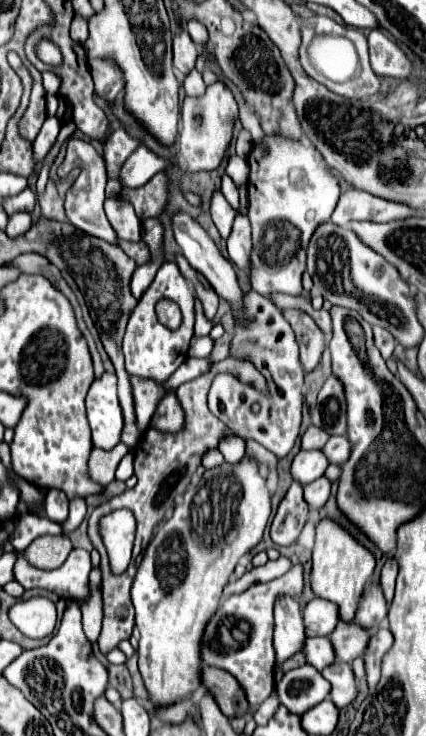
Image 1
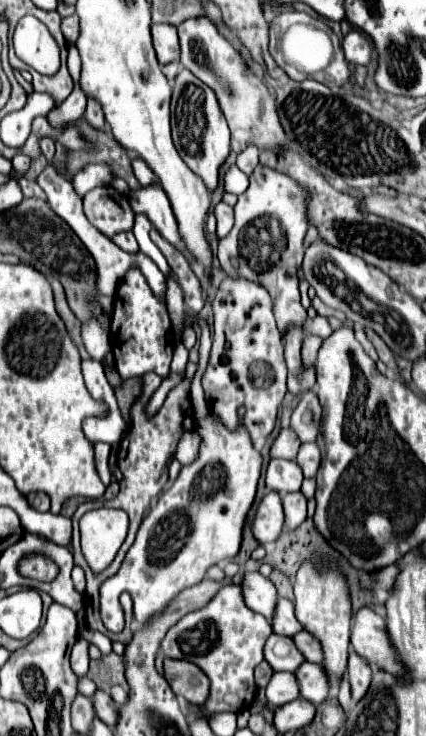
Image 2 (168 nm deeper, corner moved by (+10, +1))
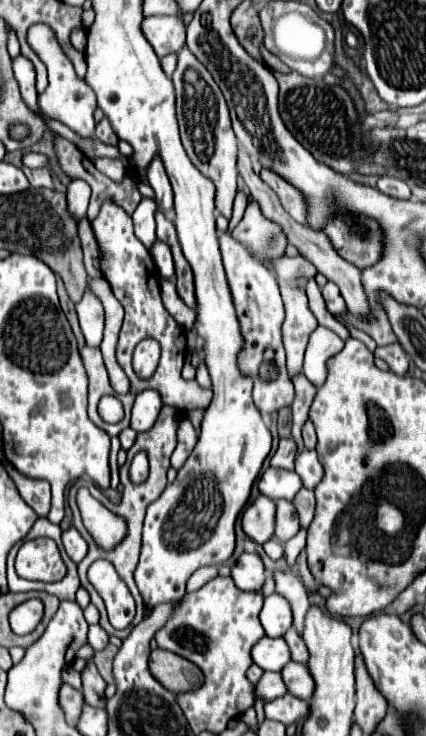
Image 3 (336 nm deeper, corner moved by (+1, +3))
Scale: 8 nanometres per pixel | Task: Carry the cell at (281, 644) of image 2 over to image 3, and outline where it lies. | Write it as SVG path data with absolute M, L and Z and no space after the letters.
M262 637L252 649L252 661L262 671L280 671L290 661L286 641L282 637L278 637L278 639Z

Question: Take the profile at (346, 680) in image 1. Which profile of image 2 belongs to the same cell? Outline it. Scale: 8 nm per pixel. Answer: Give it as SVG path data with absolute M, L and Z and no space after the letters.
M305 661L299 669L297 669L297 681L301 687L301 697L319 705L329 697L329 689L331 683L329 679L325 679L325 667L321 667L321 663L309 663Z

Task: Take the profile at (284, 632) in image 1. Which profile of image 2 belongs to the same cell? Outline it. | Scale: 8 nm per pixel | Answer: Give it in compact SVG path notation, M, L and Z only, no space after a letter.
M249 571L249 575L245 573L243 597L247 607L273 621L273 607L277 607L277 589L267 577L263 577L259 571Z

